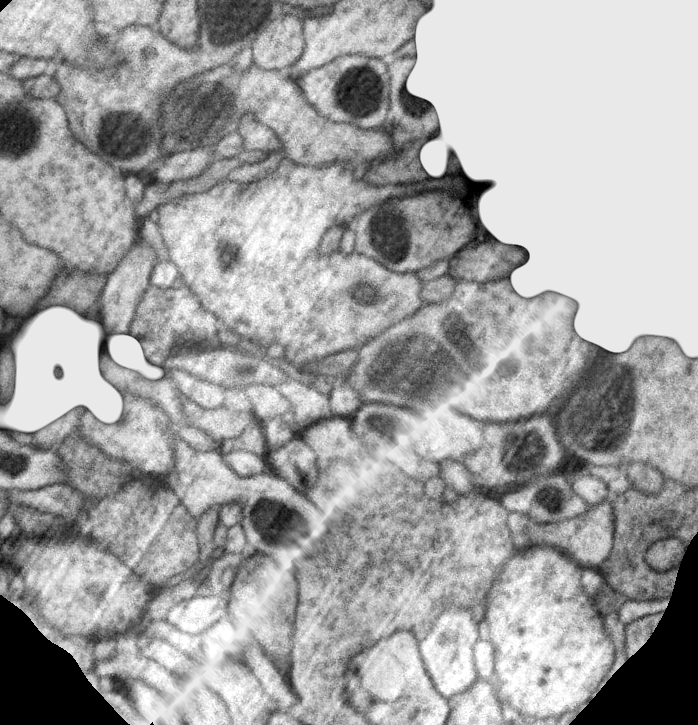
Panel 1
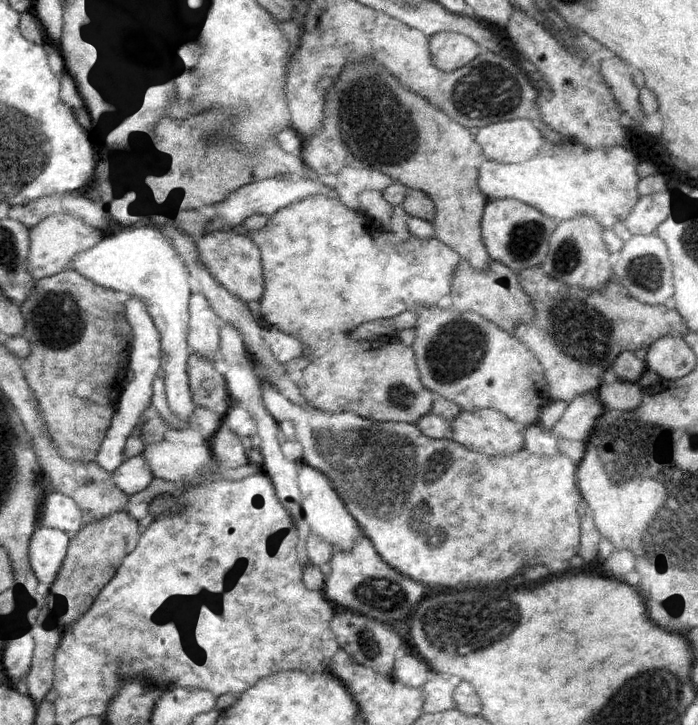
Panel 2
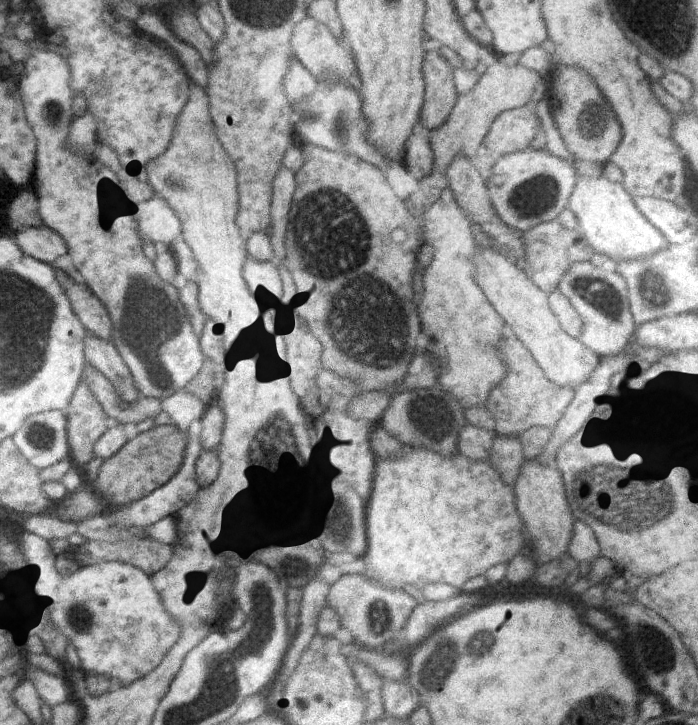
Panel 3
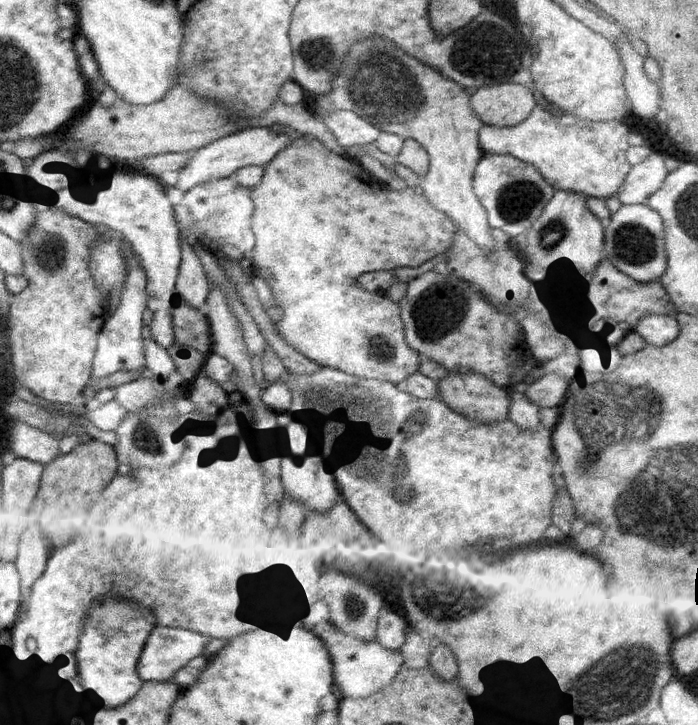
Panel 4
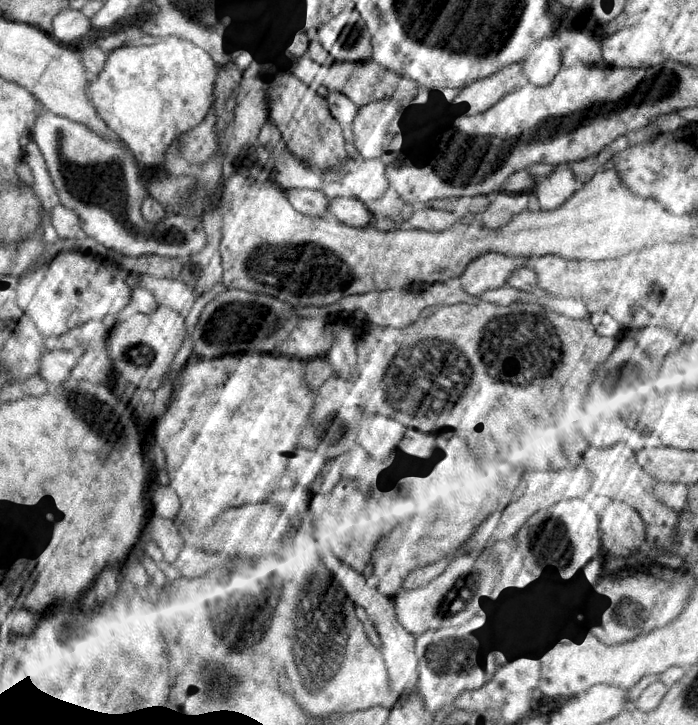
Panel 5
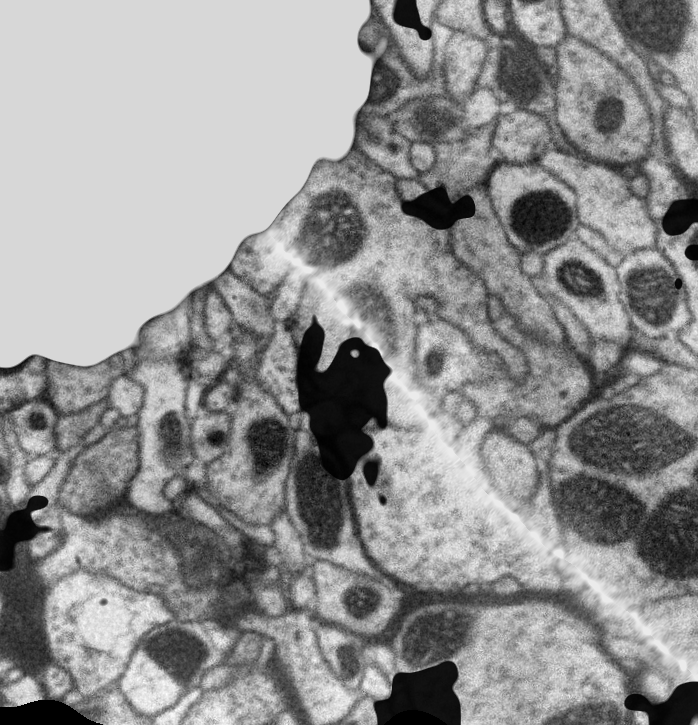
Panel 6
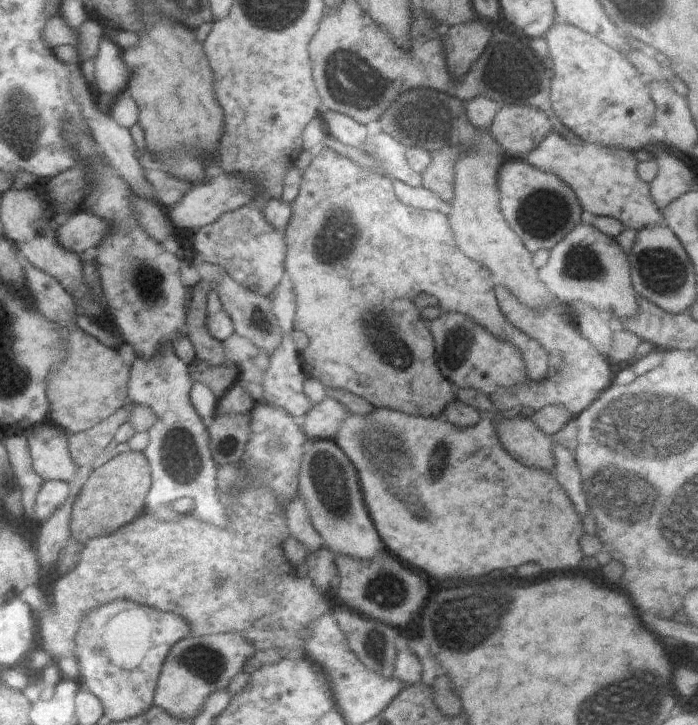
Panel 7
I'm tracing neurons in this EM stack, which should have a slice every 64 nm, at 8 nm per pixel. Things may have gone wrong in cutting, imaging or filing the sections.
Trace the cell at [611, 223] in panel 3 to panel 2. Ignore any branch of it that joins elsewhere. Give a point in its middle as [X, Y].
[566, 181]

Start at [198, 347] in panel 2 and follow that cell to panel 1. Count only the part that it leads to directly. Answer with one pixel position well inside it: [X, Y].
[209, 395]

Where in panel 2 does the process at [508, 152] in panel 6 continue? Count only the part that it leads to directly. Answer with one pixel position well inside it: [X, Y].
[511, 141]

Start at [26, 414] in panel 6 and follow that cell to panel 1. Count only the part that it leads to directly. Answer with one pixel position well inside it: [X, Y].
[192, 616]

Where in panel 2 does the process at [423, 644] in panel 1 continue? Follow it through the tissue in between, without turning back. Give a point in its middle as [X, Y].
[179, 708]

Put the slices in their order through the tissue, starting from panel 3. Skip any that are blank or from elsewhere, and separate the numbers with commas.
3, 5, 6, 7, 1, 4, 2

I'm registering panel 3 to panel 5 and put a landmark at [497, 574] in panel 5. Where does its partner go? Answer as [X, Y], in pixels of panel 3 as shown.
[570, 250]

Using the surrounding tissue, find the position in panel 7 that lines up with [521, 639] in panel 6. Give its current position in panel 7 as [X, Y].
[547, 623]

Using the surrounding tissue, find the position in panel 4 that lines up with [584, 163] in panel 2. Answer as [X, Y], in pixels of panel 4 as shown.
[582, 129]

